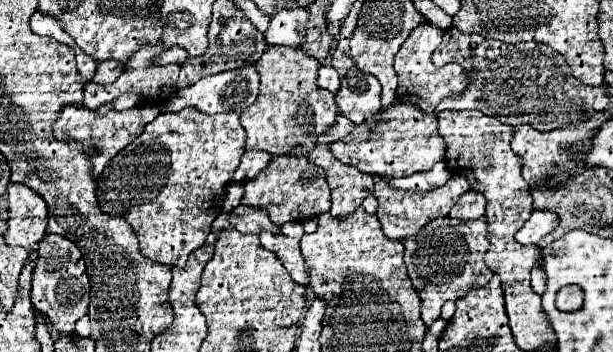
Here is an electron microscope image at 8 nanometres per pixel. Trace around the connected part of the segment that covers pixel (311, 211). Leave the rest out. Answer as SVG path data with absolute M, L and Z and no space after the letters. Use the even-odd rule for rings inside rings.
M279 155L273 157L269 167L263 169L255 179L245 183L245 195L242 204L263 207L269 213L269 219L275 225L283 225L287 221L307 221L327 213L331 207L331 187L327 185L325 171L303 157Z

